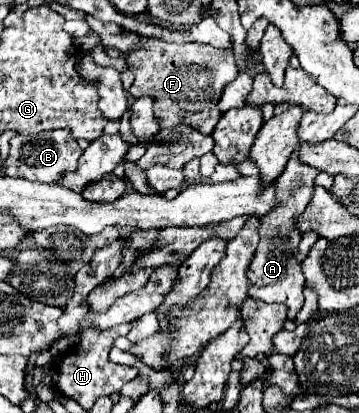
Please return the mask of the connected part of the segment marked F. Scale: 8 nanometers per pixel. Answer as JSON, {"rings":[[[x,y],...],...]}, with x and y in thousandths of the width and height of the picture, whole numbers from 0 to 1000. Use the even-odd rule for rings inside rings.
{"rings":[[[390,87],[390,102],[345,145],[357,169],[379,184],[362,208],[362,228],[373,237],[418,232],[429,242],[429,281],[446,295],[446,310],[518,300],[568,329],[585,329],[613,291],[602,252],[624,223],[624,208],[663,184],[646,121],[552,102],[485,107],[435,87]]]}

